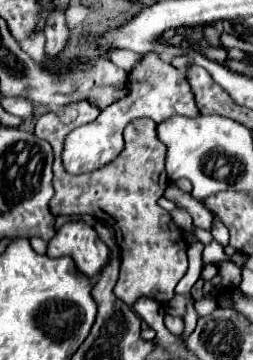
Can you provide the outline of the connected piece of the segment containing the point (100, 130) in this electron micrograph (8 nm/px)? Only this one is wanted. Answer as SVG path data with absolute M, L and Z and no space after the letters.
M146 54L142 64L130 72L130 82L128 82L130 94L102 110L102 114L96 118L96 122L90 122L82 128L76 128L67 135L64 141L62 152L62 162L66 172L70 174L86 174L104 168L112 160L120 156L124 148L124 136L122 130L128 122L136 118L152 118L154 122L162 122L164 118L170 118L174 114L182 116L196 116L198 108L194 102L194 94L186 82L184 72L176 70L172 64L162 62L158 54Z

